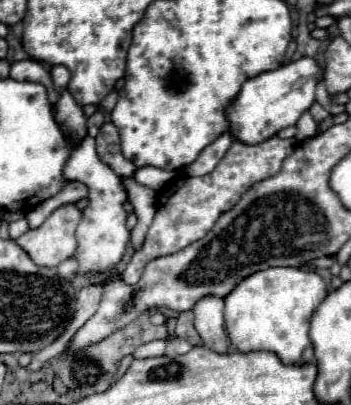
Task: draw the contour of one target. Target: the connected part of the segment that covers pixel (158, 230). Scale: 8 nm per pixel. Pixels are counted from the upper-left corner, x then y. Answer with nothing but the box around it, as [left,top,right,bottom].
[124,137,296,285]

